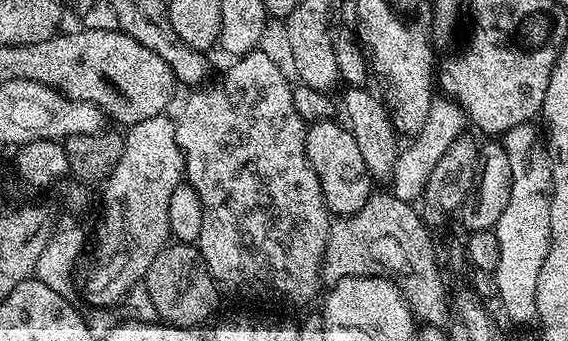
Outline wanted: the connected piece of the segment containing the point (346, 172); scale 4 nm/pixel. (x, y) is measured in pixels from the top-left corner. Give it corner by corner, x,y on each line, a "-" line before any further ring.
319,120
308,127
307,157
321,182
328,212
336,217
345,217
357,214
365,206
373,193
373,181
350,128
339,124
331,120

